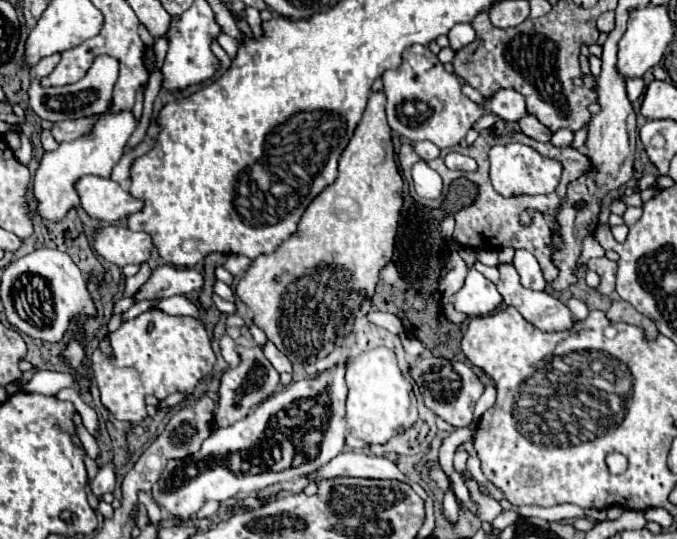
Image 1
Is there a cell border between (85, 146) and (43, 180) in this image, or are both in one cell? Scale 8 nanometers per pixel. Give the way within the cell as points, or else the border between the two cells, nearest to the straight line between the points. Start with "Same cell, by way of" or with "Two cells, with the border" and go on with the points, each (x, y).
Same cell, by way of (62, 161)

